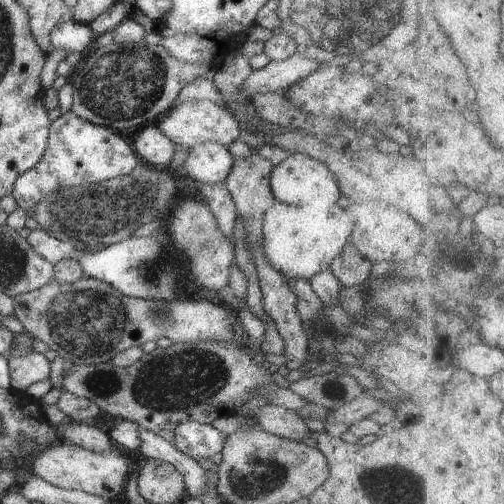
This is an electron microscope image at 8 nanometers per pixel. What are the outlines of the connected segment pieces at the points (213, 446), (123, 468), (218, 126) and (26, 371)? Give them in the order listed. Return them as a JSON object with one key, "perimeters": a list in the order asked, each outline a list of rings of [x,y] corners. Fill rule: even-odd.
{"perimeters":[[[[189,421],[180,424],[174,431],[171,444],[183,454],[194,459],[211,460],[223,450],[225,436],[211,424]]],[[[57,442],[46,447],[36,456],[32,462],[32,472],[35,472],[38,478],[62,490],[80,490],[106,500],[119,500],[130,478],[130,463],[132,464],[133,461],[131,457],[117,445],[114,446],[114,450],[108,450],[108,452],[92,452],[74,443]]],[[[196,100],[175,105],[166,115],[156,122],[159,130],[176,146],[194,147],[206,142],[228,147],[242,137],[241,124],[237,118],[220,103]]],[[[33,348],[24,354],[12,350],[7,357],[10,369],[11,387],[18,391],[26,391],[30,384],[38,383],[49,378],[50,363],[44,354],[36,352]]]]}

